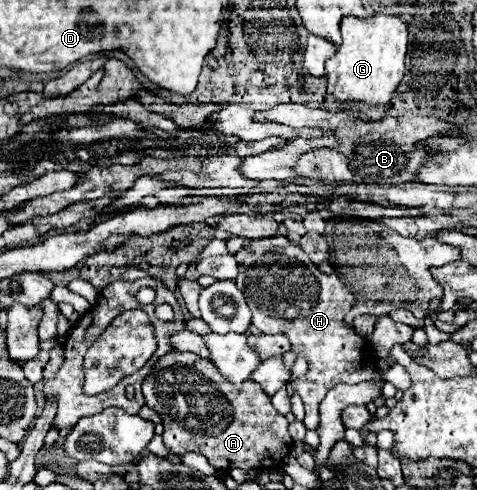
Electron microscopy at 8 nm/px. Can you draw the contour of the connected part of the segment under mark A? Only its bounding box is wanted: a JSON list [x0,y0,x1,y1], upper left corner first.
[142,351,292,471]

